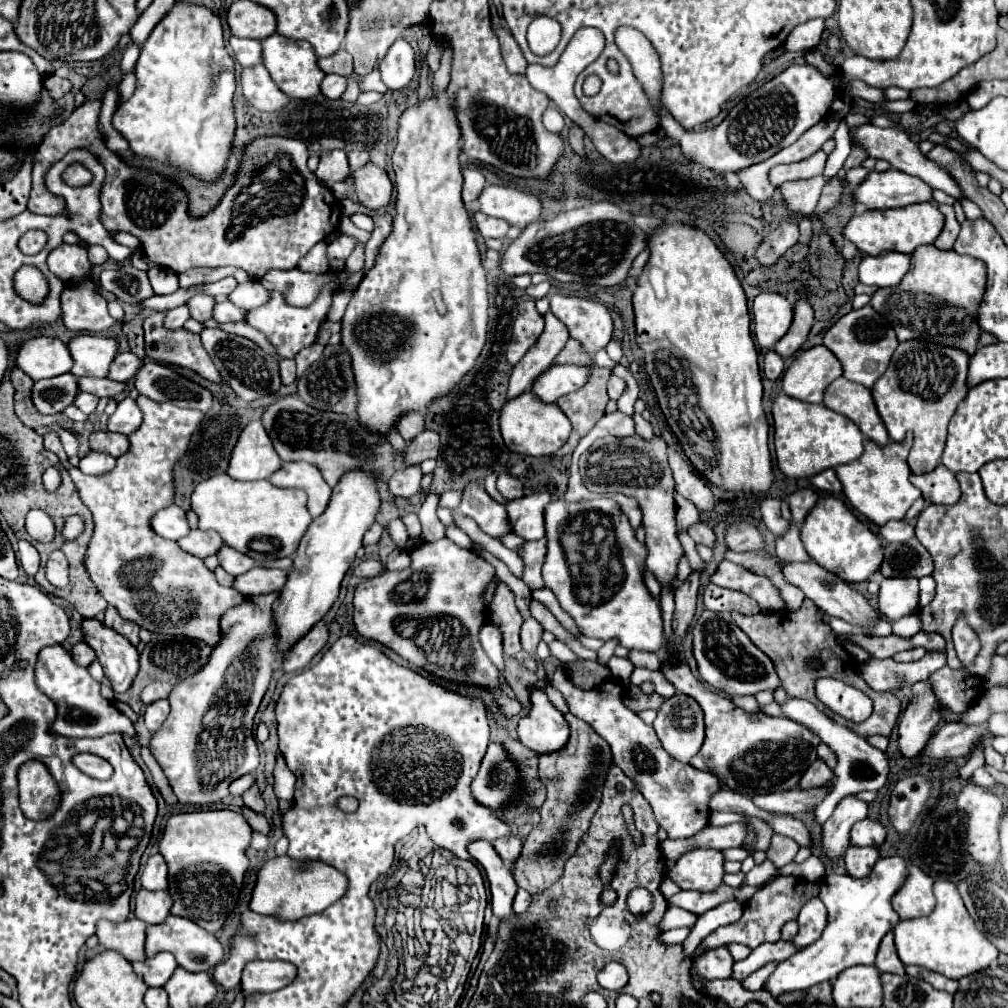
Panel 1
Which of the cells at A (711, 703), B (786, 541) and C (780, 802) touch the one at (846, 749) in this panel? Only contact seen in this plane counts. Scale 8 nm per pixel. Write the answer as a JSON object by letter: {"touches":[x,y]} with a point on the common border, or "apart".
{"A":{"touches":[803,727]},"B":"apart","C":{"touches":[824,797]}}

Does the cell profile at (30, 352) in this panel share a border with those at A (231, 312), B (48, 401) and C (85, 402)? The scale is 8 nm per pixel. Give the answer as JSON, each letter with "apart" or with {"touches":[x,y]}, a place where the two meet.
{"A":"apart","B":{"touches":[52,376]},"C":"apart"}

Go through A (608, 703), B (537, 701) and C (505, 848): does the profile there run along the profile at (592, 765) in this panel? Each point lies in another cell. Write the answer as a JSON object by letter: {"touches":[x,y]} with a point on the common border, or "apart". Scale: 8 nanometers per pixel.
{"A":{"touches":[594,732]},"B":{"touches":[566,741]},"C":{"touches":[518,855]}}

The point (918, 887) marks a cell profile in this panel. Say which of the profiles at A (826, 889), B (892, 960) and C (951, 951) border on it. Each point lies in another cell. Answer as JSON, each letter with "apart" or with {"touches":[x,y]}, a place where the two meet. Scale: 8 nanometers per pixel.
{"A":{"touches":[897,892]},"B":"apart","C":{"touches":[932,909]}}

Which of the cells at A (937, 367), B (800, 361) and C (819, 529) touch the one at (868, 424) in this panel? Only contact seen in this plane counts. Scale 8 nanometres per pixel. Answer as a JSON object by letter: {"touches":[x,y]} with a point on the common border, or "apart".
{"A":{"touches":[879,414]},"B":{"touches":[828,385]},"C":"apart"}

